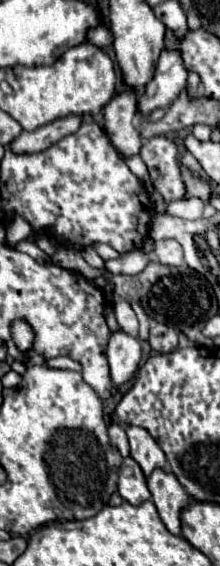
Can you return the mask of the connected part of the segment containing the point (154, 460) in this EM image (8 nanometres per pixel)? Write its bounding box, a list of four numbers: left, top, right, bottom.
[127,426,165,476]

